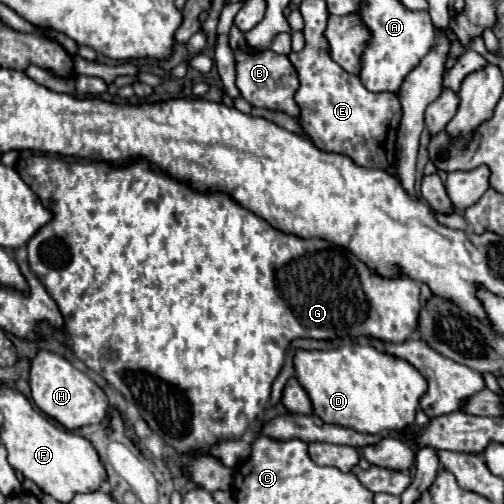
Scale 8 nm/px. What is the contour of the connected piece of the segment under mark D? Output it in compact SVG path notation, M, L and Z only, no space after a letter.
M359 342L329 350L295 350L293 368L313 404L313 414L327 424L357 428L365 434L393 432L413 424L419 398L427 392L427 380L409 362Z

